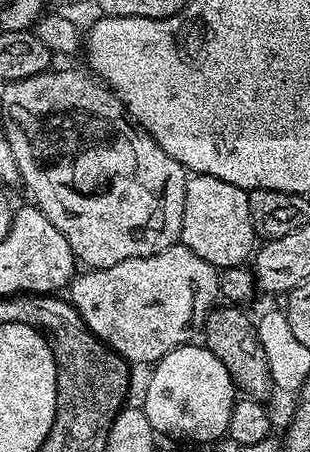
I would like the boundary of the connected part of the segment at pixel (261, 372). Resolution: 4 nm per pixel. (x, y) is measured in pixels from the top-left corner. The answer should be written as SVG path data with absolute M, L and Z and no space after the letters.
M221 304L211 310L203 329L203 344L229 370L236 389L242 395L263 402L272 394L274 382L269 372L265 350L261 347L258 327L254 319L250 319L243 311L245 310L230 304Z

